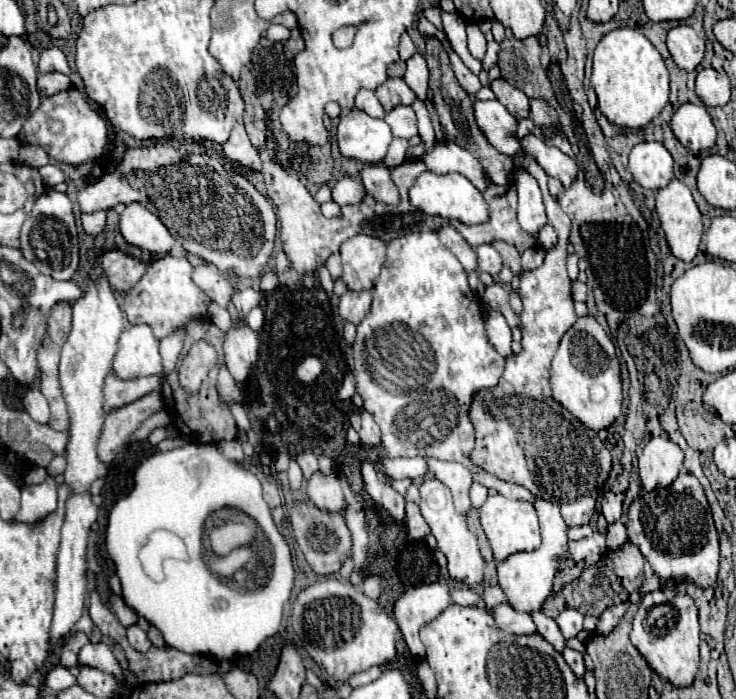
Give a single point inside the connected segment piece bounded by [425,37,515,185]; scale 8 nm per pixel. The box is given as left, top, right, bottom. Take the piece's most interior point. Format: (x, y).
(455, 109)

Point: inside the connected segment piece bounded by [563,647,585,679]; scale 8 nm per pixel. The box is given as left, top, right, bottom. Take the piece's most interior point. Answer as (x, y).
(574, 659)

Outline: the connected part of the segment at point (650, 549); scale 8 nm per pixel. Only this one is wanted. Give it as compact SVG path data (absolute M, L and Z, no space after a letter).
M687 471L669 487L659 487L639 495L627 513L627 535L649 561L661 585L691 581L697 587L713 587L719 571L719 537L713 525L701 483Z

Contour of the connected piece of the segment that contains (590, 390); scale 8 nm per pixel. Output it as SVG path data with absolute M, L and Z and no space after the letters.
M579 317L563 335L557 355L553 357L551 389L553 399L593 431L607 429L621 415L623 387L619 377L619 359L611 339L595 317Z

